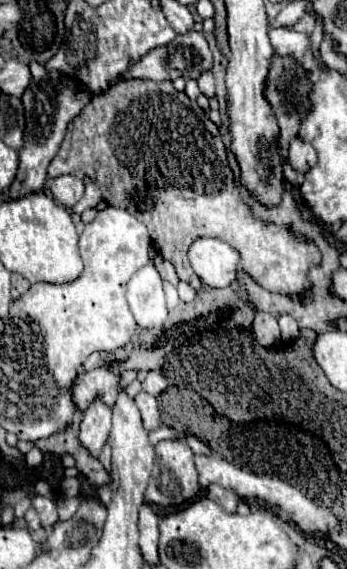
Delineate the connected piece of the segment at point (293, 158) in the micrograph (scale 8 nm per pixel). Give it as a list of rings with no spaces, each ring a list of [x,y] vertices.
[[[293,139],[289,147],[289,163],[293,169],[307,173],[315,165],[315,147],[309,141]]]

